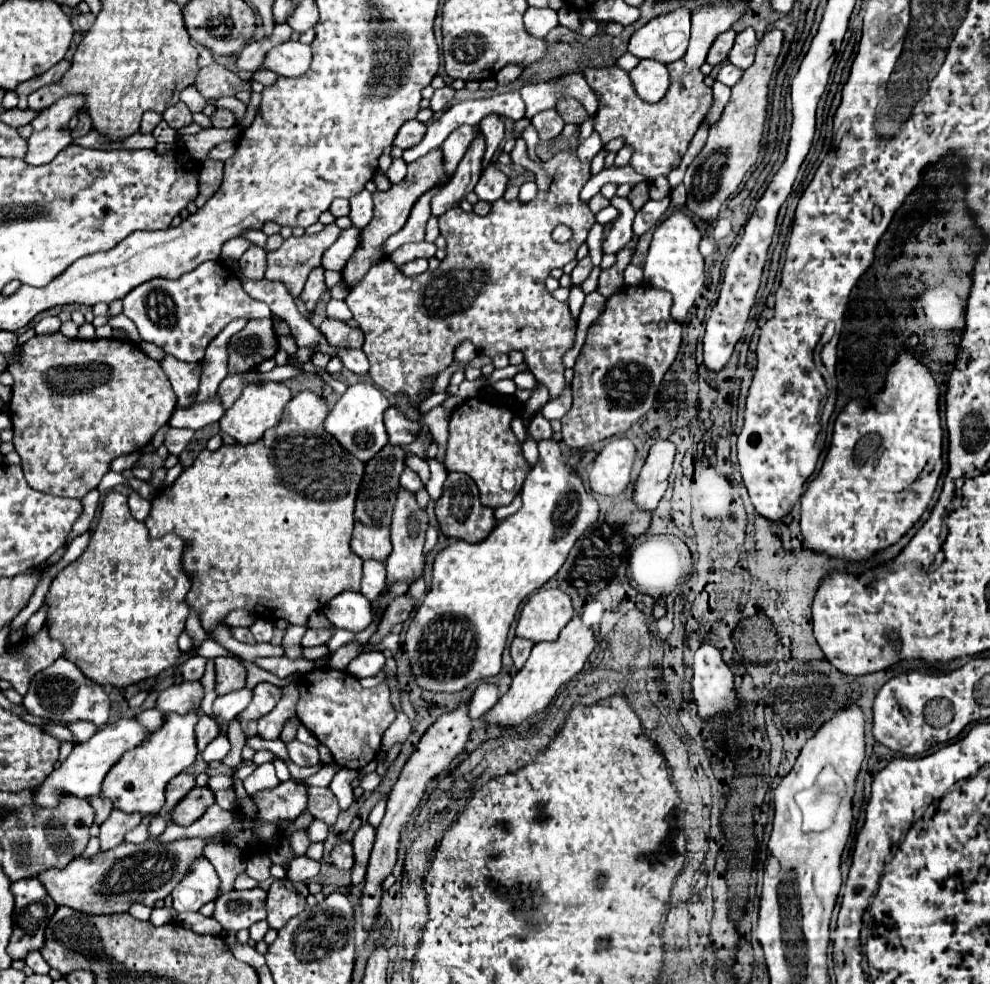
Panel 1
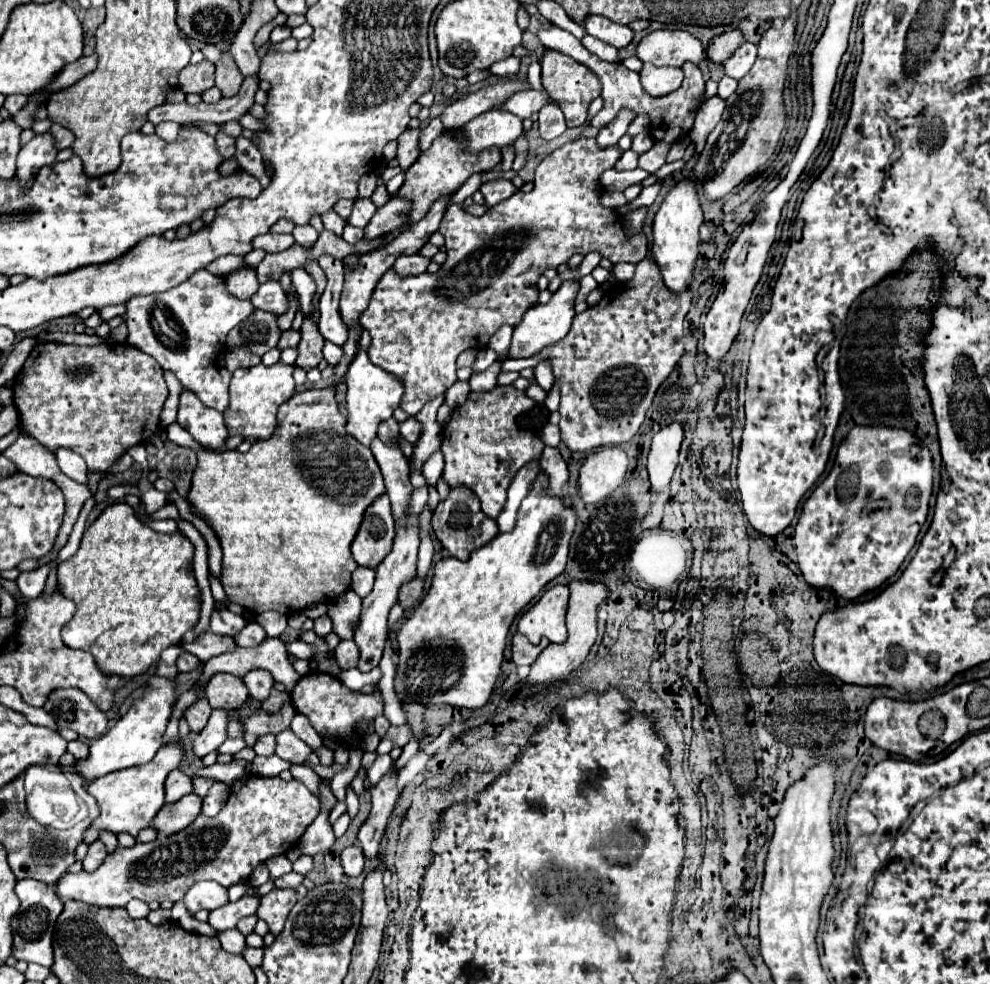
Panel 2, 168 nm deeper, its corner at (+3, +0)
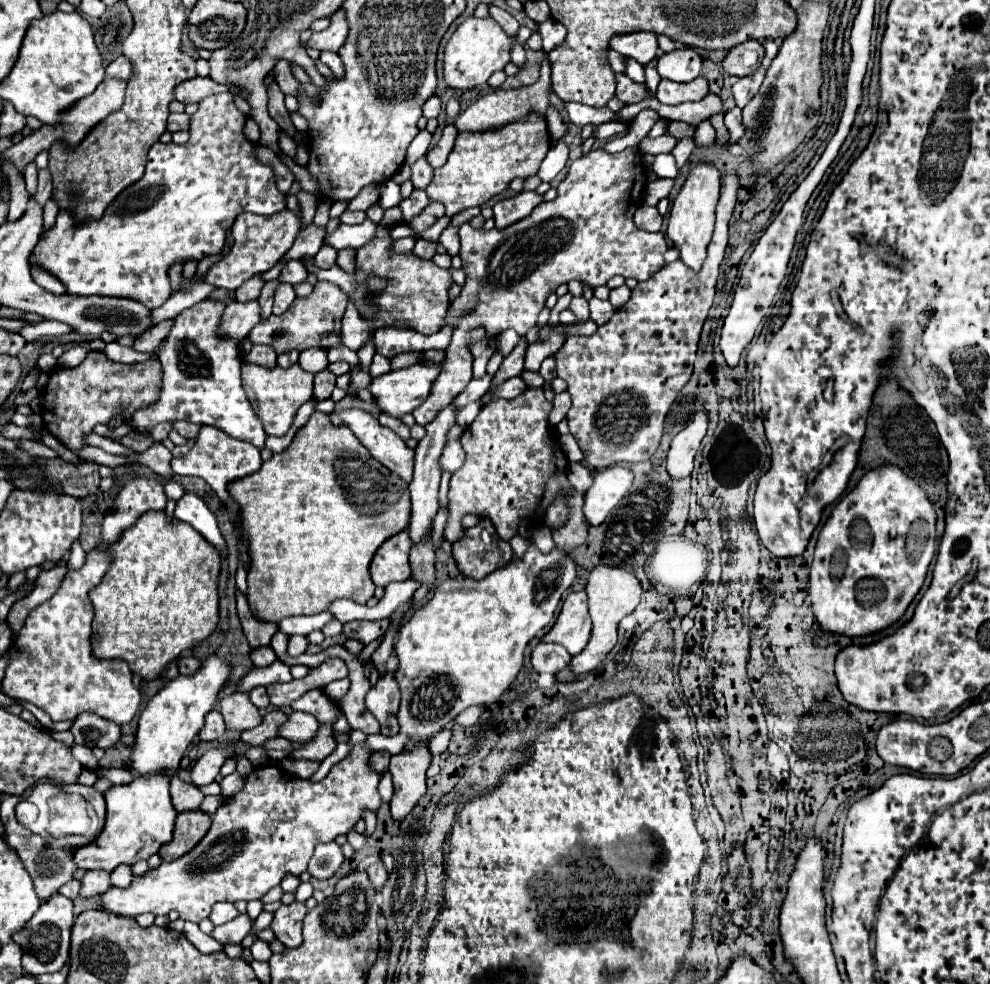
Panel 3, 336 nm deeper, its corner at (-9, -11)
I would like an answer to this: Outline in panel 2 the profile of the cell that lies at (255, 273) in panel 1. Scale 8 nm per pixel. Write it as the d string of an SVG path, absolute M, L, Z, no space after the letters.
M247 265L229 273L225 277L225 283L227 283L229 293L239 297L239 299L249 299L251 293L255 293L255 289L259 289L257 273L255 273L253 267L247 267Z

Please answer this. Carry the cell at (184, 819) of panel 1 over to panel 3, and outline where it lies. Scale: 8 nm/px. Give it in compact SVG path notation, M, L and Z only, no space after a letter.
M201 810L193 812L181 812L175 820L175 830L173 830L173 840L165 844L159 850L159 856L163 860L177 860L179 856L185 856L211 828L211 818L209 814Z

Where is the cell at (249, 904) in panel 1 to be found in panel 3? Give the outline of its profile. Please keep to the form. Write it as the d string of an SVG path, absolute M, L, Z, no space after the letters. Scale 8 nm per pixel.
M241 914L237 916L235 920L223 924L223 926L217 926L211 936L221 942L221 944L239 944L251 930L251 922L249 922L249 916L247 914Z

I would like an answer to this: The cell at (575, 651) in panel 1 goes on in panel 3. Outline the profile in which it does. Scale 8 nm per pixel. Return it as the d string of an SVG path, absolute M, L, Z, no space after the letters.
M607 564L591 570L585 590L589 594L589 614L593 620L593 634L591 634L587 648L581 654L571 658L571 668L575 674L587 674L603 662L603 658L617 644L617 624L621 622L621 618L625 614L631 614L635 610L635 606L641 602L641 594L643 594L641 582L631 572L623 572L623 568L611 568Z

